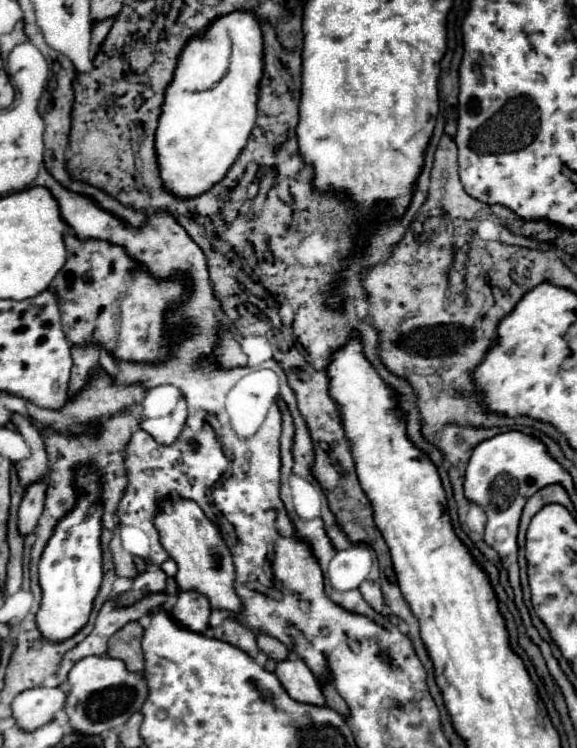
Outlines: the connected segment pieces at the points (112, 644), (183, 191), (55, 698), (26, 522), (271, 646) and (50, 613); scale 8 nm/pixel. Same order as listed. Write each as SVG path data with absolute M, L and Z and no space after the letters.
M132 621L116 631L108 641L108 655L122 659L130 671L144 669L144 653L142 653L142 625Z
M234 11L216 19L202 37L188 41L180 55L174 81L166 89L160 123L156 129L156 151L164 187L178 197L196 197L218 183L238 153L256 121L256 95L262 79L262 31L250 11Z
M34 687L26 689L12 701L12 713L18 727L32 731L50 723L56 711L66 703L66 693L60 687Z
M42 479L42 481L38 481L38 485L30 485L30 489L26 489L26 495L24 495L20 511L18 511L22 535L28 535L30 531L34 531L34 527L42 515L44 499L46 499L46 479Z
M256 635L256 641L258 641L258 647L262 653L266 653L268 659L274 659L274 661L284 661L288 657L288 647L272 637L266 637L266 635Z
M82 467L76 471L76 485L78 491L84 495L78 497L74 511L70 511L56 525L56 531L50 537L38 565L42 603L40 603L40 611L36 613L36 625L42 637L50 643L70 639L86 625L94 597L102 583L100 477L92 467Z

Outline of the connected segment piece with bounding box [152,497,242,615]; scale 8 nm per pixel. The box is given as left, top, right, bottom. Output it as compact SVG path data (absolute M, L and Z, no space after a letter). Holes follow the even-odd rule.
M170 499L168 503L158 503L158 513L154 515L154 527L160 535L162 547L176 561L178 573L176 583L180 589L196 589L206 595L214 609L228 609L232 615L238 615L242 605L234 593L234 563L230 549L220 533L220 527L210 521L198 503L190 499ZM170 505L170 511L166 509Z

